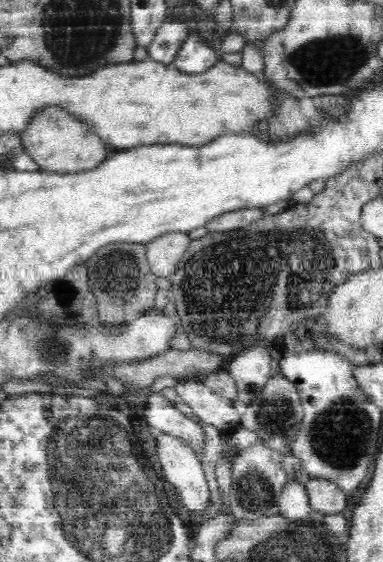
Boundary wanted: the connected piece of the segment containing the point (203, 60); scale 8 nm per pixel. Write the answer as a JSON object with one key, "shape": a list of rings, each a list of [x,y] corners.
{"shape":[[[191,33],[183,42],[172,64],[177,71],[185,74],[200,74],[212,68],[219,59],[219,53],[209,47],[202,37]]]}

